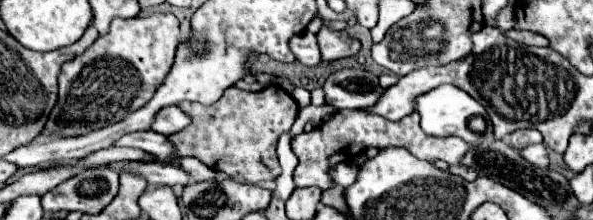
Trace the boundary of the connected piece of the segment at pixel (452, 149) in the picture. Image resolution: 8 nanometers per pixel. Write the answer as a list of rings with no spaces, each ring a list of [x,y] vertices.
[[[336,110],[326,122],[318,124],[312,132],[302,132],[300,136],[294,138],[292,148],[300,160],[300,164],[294,170],[294,182],[300,188],[302,186],[318,186],[322,190],[328,190],[334,186],[334,180],[330,178],[328,170],[340,162],[346,162],[346,154],[358,156],[366,148],[384,150],[388,146],[402,146],[410,154],[414,154],[420,160],[426,160],[426,162],[444,160],[448,164],[458,164],[462,154],[466,154],[466,150],[470,150],[470,144],[466,144],[454,136],[448,136],[448,138],[426,136],[424,130],[420,128],[420,114],[418,112],[402,118],[400,122],[392,122],[392,120],[386,120],[386,118],[372,114],[372,112],[366,114],[362,110]]]

